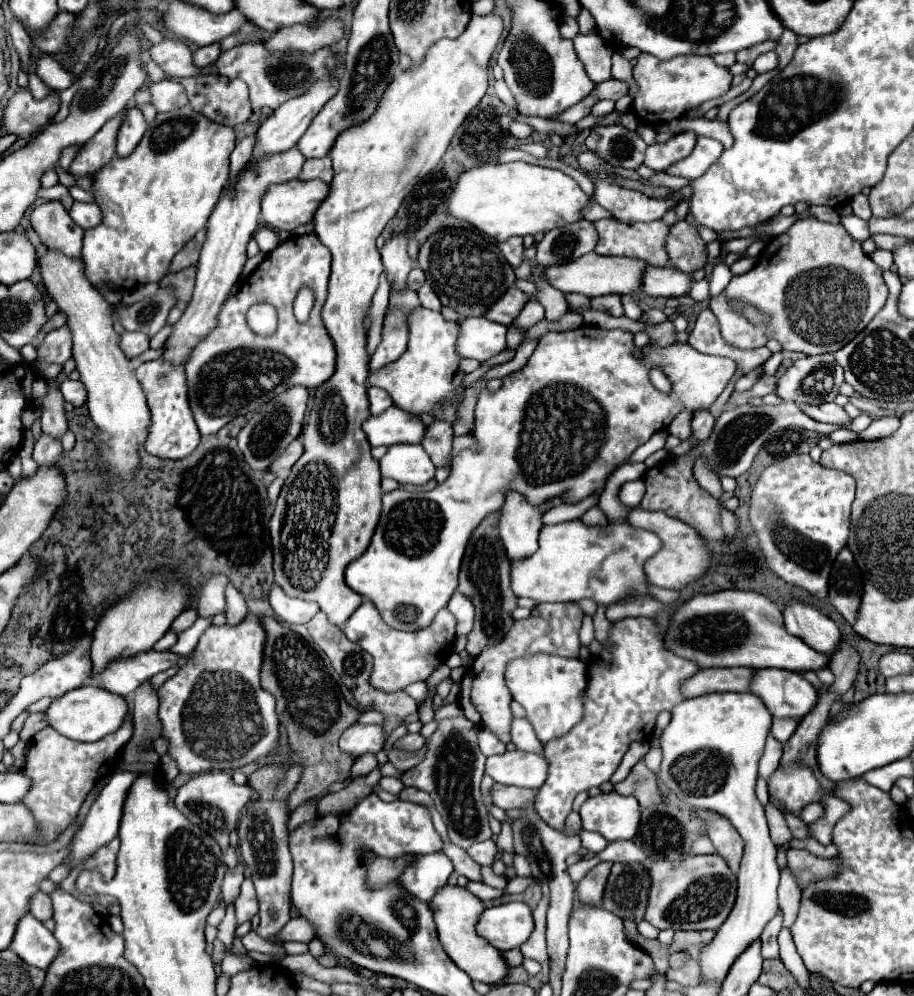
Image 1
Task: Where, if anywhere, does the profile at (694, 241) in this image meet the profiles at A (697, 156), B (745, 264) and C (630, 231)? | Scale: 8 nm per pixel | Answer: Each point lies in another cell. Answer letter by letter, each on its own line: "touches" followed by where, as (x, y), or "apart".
A: apart
B: apart
C: touches (663, 246)

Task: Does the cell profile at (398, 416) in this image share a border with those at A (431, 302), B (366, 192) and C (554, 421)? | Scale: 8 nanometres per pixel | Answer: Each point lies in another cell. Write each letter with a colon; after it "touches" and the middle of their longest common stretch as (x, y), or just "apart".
A: apart
B: touches (363, 431)
C: apart

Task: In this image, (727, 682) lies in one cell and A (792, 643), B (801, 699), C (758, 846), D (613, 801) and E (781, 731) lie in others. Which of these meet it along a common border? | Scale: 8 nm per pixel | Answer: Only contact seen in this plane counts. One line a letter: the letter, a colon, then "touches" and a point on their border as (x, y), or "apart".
A: touches (729, 666)
B: touches (751, 680)
C: touches (717, 692)
D: apart
E: apart

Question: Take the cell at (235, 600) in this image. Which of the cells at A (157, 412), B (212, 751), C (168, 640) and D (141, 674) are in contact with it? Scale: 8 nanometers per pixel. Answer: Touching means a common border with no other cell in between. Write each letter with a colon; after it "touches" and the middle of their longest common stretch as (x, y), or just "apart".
A: apart
B: touches (239, 622)
C: apart
D: apart

